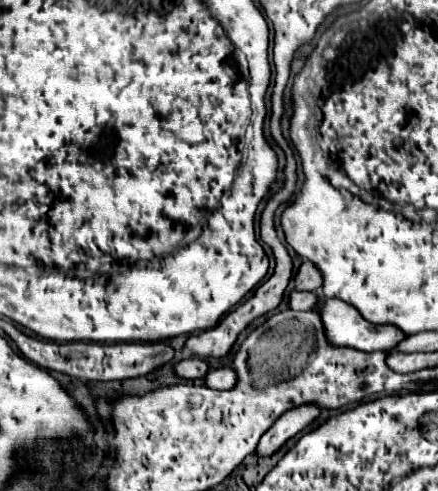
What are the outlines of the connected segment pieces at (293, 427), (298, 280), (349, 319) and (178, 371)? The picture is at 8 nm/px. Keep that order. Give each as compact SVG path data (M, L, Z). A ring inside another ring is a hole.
M297 407L293 411L287 411L285 415L281 415L281 419L277 419L277 423L269 431L263 433L255 453L259 457L273 455L285 441L301 433L313 419L317 419L319 413L319 407Z
M303 259L301 267L295 273L295 289L297 291L317 291L319 287L321 287L321 275L317 267L313 267L313 263Z
M327 299L321 309L325 337L333 347L353 347L359 351L391 351L405 335L397 327L373 327L365 323L355 307L339 299Z
M189 357L175 363L173 371L177 377L183 377L183 379L201 379L209 371L209 365L197 357Z

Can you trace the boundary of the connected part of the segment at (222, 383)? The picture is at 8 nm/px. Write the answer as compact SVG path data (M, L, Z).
M219 367L219 369L211 369L205 375L205 387L211 389L229 389L235 383L235 371L231 367Z

